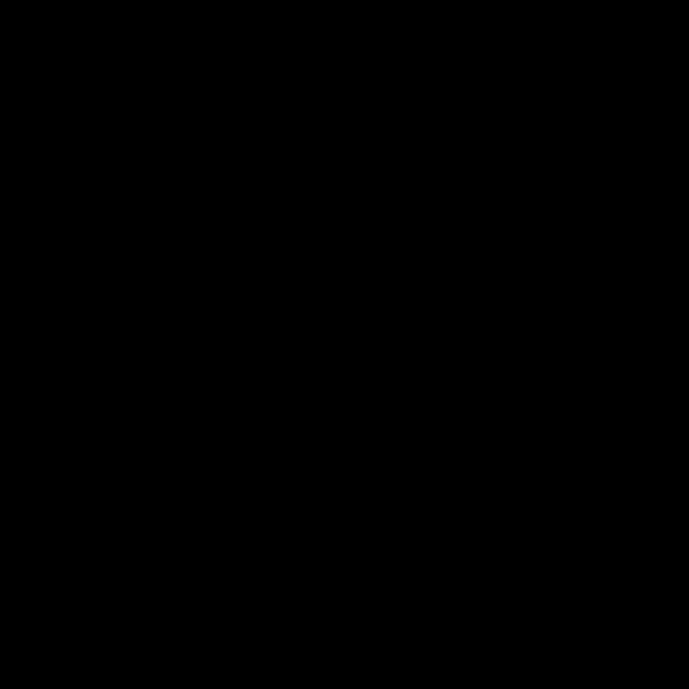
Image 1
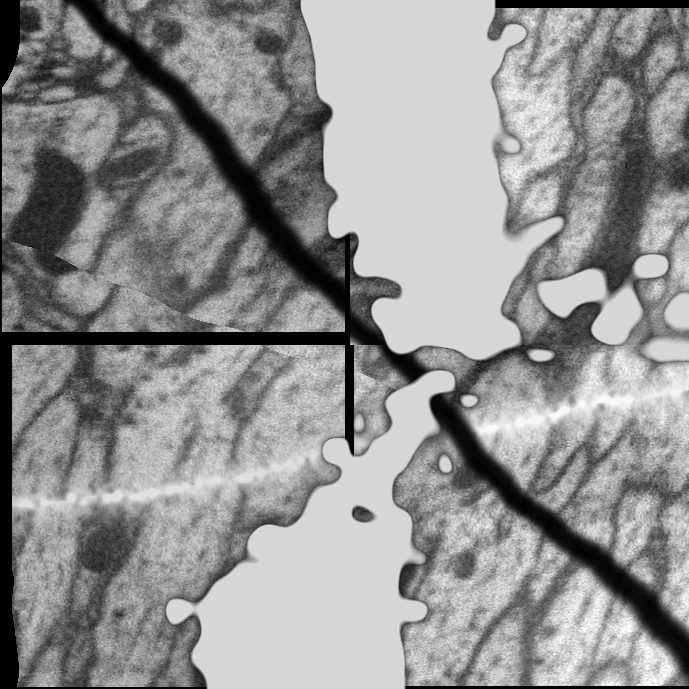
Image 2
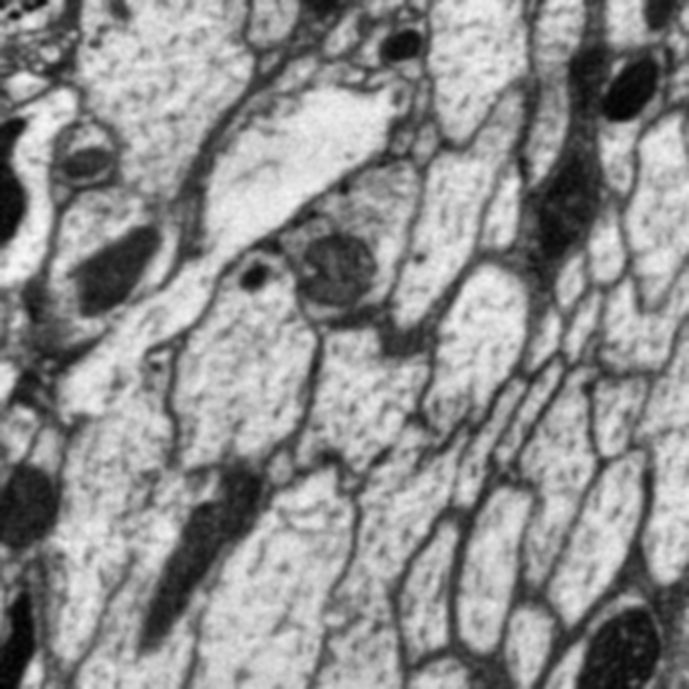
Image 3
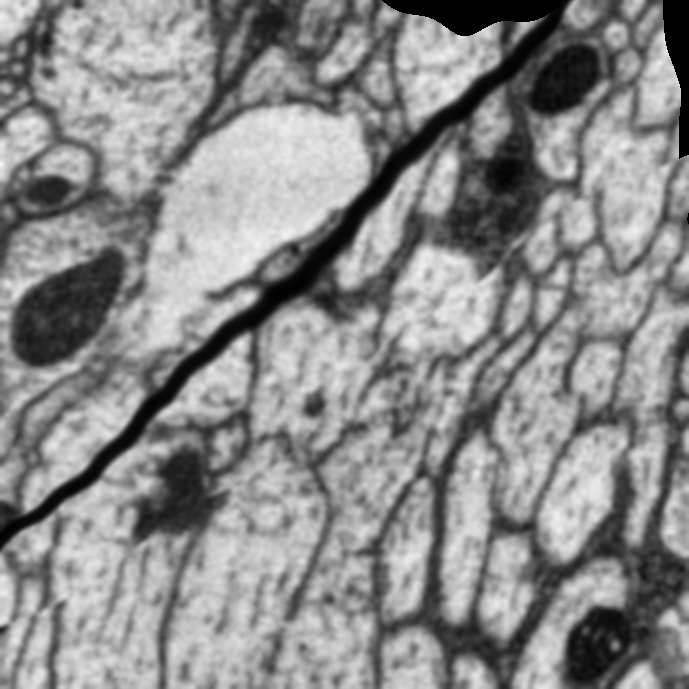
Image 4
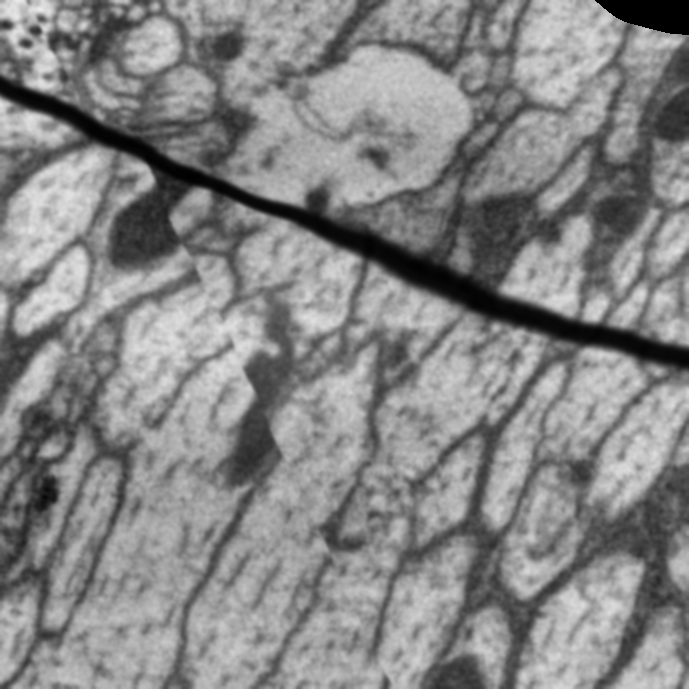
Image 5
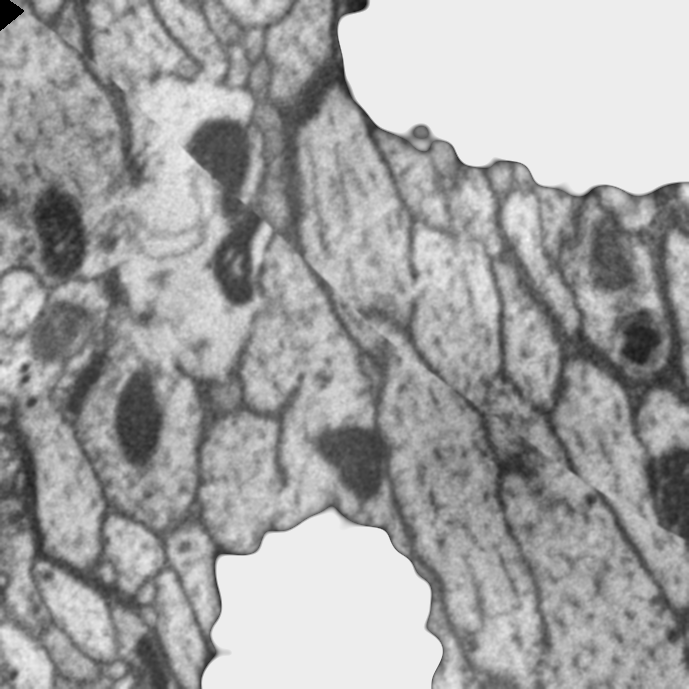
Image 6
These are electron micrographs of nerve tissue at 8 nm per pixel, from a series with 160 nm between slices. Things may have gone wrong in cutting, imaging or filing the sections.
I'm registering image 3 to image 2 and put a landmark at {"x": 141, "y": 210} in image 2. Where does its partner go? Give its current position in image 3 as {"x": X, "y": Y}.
{"x": 77, "y": 228}

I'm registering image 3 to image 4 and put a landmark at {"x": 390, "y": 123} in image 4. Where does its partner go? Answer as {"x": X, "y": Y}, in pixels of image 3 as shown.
{"x": 427, "y": 76}

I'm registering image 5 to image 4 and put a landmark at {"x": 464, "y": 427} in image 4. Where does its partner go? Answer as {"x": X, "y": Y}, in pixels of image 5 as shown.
{"x": 509, "y": 425}

